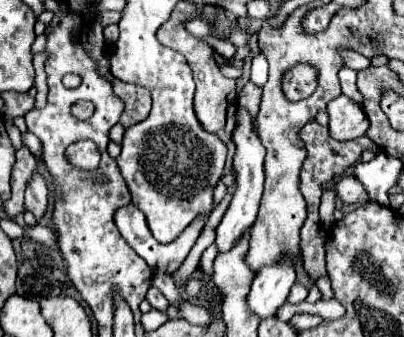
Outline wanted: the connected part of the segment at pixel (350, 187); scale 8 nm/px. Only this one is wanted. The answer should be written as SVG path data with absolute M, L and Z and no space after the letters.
M344 176L340 182L334 180L334 182L326 182L324 188L332 188L336 192L336 196L346 202L346 204L364 204L370 200L366 188L362 186L362 182L354 176Z

